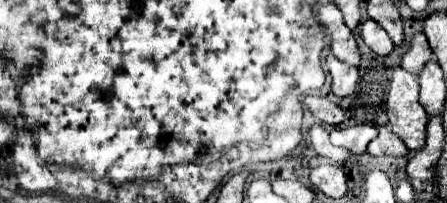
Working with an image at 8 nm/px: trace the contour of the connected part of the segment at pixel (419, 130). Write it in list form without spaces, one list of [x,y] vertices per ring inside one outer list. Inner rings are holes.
[[[402,67],[392,69],[392,81],[386,101],[386,115],[392,131],[408,149],[420,149],[426,143],[428,115],[418,103],[418,79]]]

